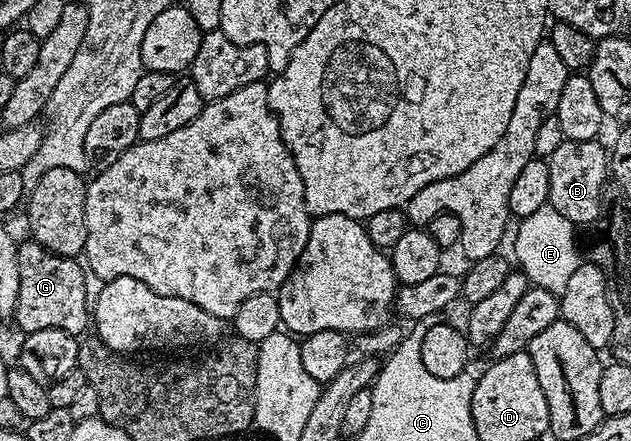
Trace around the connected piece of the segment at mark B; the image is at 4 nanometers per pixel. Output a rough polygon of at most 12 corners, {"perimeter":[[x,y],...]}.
{"perimeter":[[563,140],[547,160],[549,198],[576,226],[603,208],[609,152]]}

